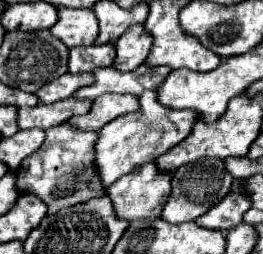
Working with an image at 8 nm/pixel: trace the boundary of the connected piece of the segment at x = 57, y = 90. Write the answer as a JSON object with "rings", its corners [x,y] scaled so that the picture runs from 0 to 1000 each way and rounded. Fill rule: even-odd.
{"rings":[[[293,287],[293,295],[232,295],[224,311],[202,311],[194,327],[179,327],[171,343],[156,343],[156,358],[141,358],[148,406],[209,406],[255,382],[278,382],[308,343],[354,335],[361,303],[354,287]]]}

